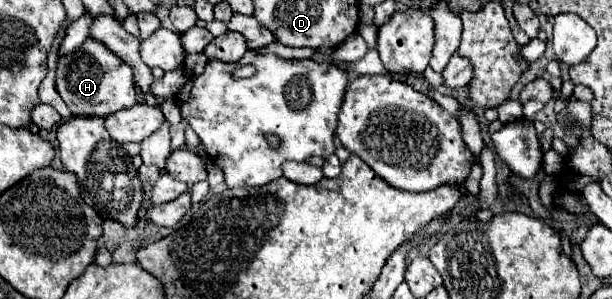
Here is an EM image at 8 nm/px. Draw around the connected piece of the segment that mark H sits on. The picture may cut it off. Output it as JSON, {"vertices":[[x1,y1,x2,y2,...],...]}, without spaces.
{"vertices":[[87,38,81,48,73,54,61,56,57,62,57,92,77,116,109,116,119,108,129,108,137,102,135,96,135,78,131,68,117,58,113,52,107,52,103,44]]}

